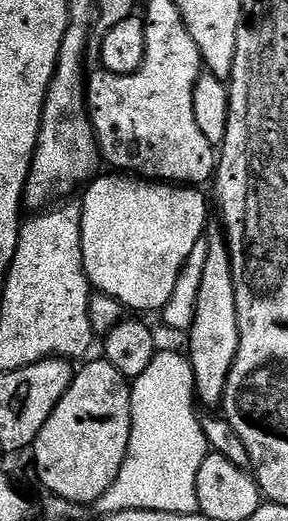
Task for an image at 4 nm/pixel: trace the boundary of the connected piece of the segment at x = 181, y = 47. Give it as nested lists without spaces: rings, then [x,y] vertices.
[[[177,24],[177,36],[165,36],[165,32],[149,32],[147,54],[143,66],[135,74],[120,76],[104,70],[90,75],[85,89],[89,120],[97,135],[97,151],[100,159],[110,164],[110,169],[138,178],[176,184],[178,186],[205,186],[214,179],[218,153],[195,123],[195,82],[201,77],[203,61],[195,38],[187,34],[185,24]]]

